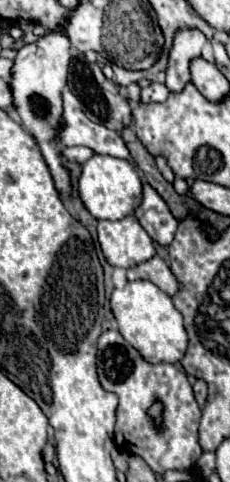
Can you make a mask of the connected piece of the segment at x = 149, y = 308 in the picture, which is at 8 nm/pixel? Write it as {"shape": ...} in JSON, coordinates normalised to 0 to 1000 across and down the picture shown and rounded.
{"shape":[[[591,579],[557,583],[548,595],[496,600],[478,616],[478,637],[513,670],[522,695],[609,728],[635,749],[661,753],[774,753],[817,716],[817,695],[791,674],[791,654],[757,637],[739,612],[687,600],[661,583]]]}

